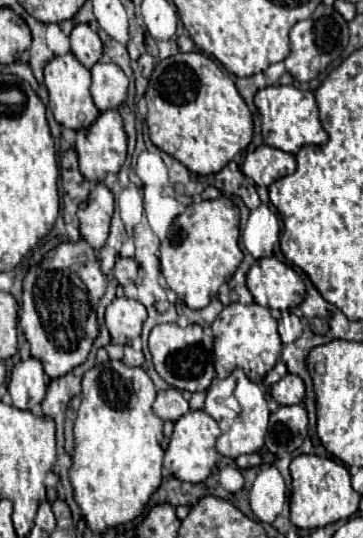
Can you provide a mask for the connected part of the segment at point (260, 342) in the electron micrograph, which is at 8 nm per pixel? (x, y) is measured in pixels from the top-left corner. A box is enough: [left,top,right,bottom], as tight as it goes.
[212,303,282,381]

